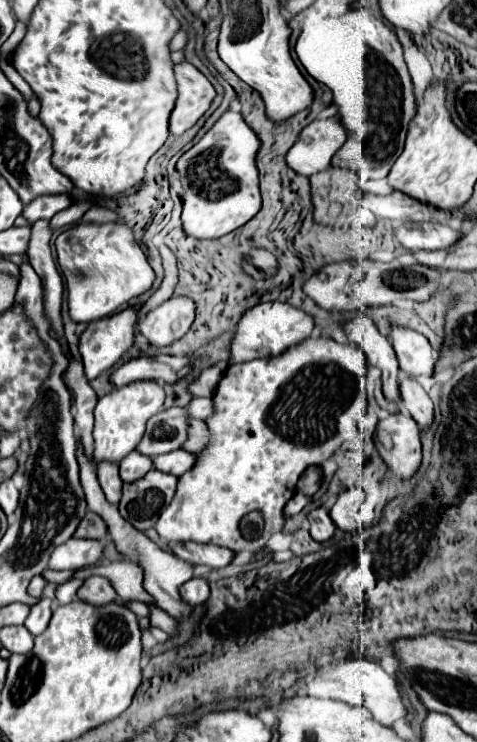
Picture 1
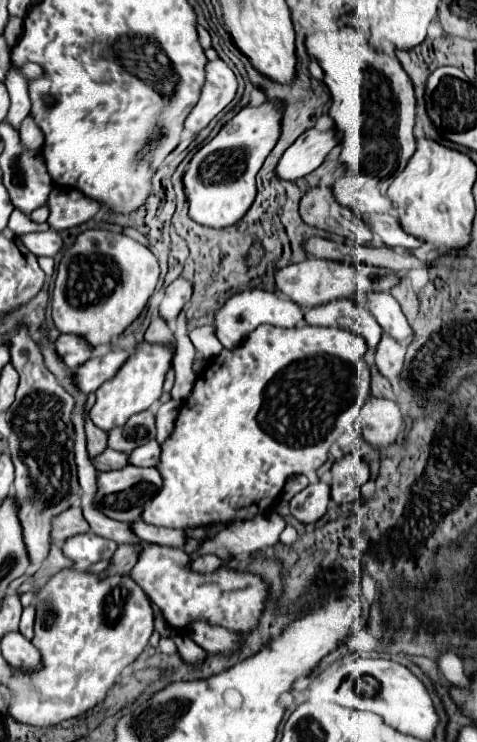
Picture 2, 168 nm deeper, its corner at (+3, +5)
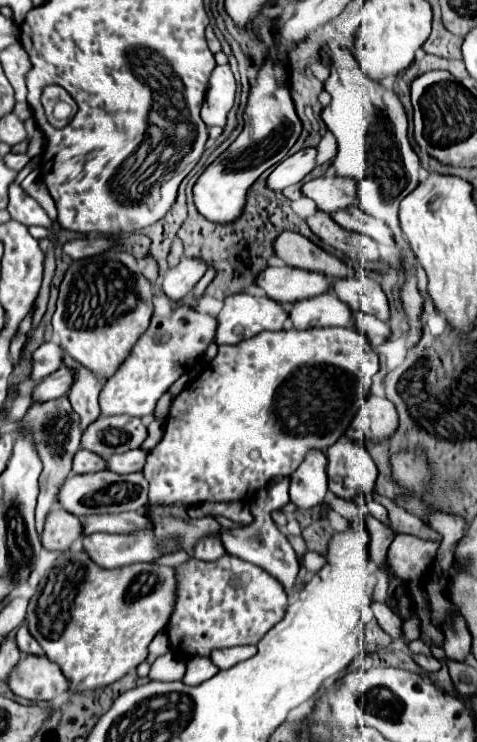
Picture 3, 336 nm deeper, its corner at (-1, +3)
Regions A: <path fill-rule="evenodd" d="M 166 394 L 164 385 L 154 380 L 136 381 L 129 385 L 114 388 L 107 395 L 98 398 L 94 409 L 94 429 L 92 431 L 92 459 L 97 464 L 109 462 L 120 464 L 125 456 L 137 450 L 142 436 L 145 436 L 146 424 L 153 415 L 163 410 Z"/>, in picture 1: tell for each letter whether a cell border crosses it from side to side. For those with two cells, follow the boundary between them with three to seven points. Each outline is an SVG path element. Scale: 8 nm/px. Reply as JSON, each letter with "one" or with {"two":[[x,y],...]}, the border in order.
{"A":"one"}

